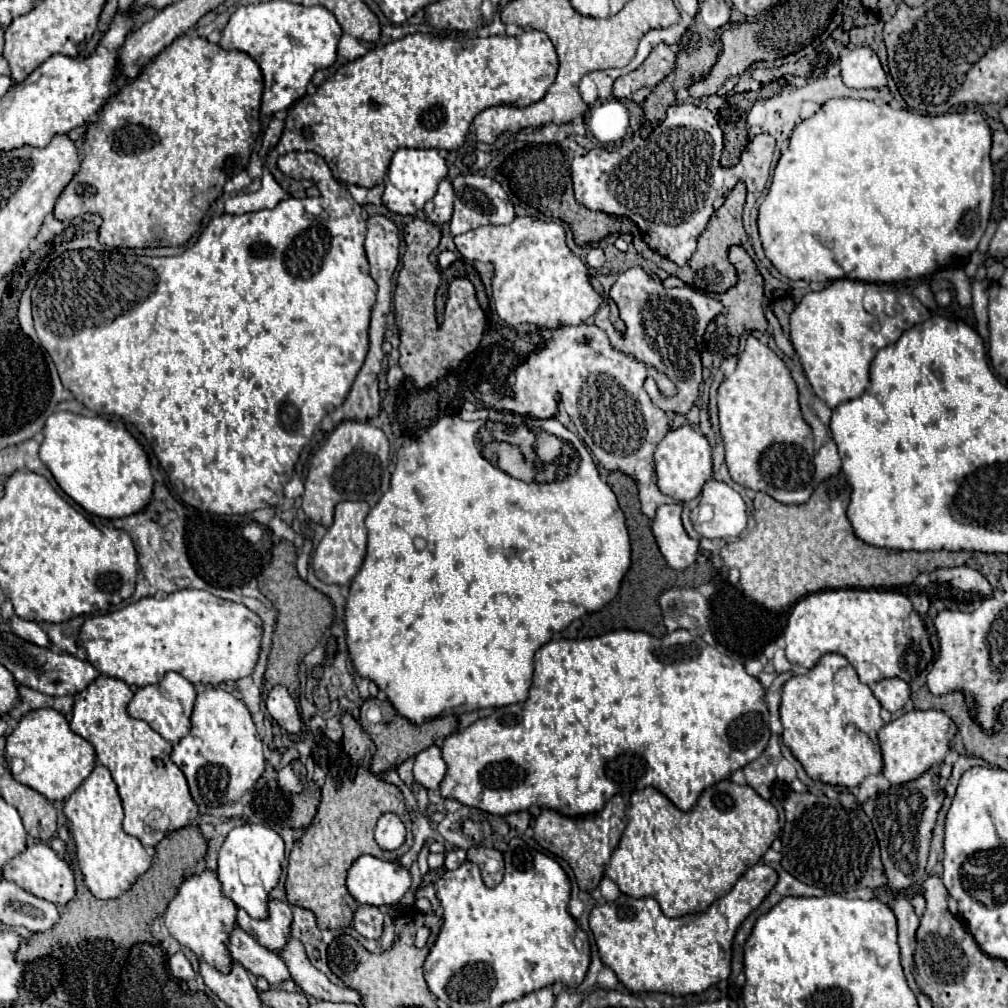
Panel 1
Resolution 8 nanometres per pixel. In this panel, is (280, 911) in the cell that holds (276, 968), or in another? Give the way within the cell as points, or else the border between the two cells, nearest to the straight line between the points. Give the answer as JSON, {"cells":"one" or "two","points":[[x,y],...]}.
{"cells":"two","points":[[236,925],[239,925],[247,934],[253,936],[267,950],[280,953]]}

